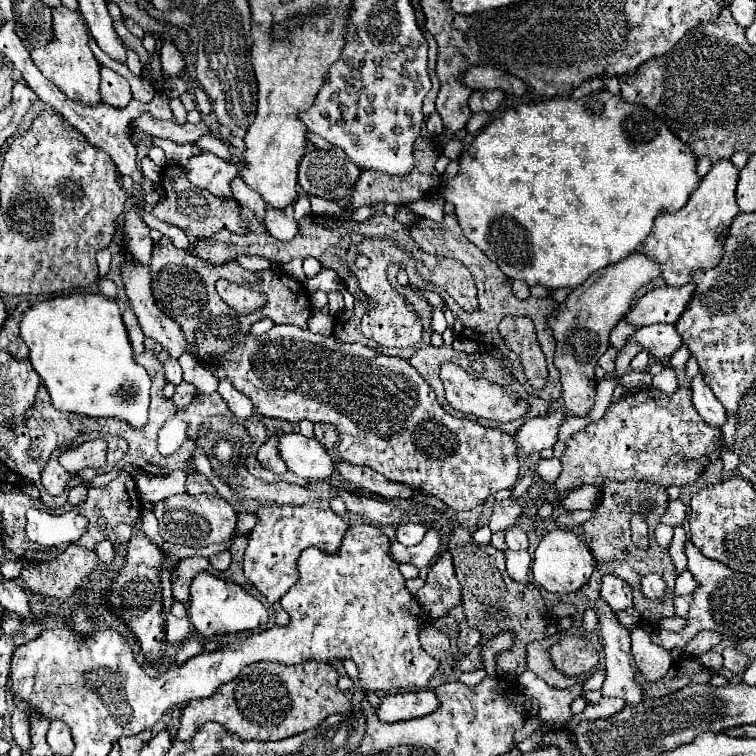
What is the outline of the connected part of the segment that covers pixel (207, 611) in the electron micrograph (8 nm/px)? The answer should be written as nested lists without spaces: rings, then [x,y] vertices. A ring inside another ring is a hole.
[[[199,573],[191,581],[189,619],[203,637],[215,637],[215,635],[239,633],[239,631],[263,627],[269,621],[269,613],[265,605],[253,595],[249,595],[241,585],[217,579],[209,573]]]

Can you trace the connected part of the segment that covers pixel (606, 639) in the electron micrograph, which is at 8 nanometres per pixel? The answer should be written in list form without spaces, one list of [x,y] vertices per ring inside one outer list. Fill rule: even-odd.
[[[601,599],[597,601],[597,615],[599,615],[599,631],[603,637],[603,647],[605,647],[605,669],[607,669],[607,679],[601,687],[605,697],[621,697],[625,699],[629,705],[637,705],[643,699],[643,691],[641,685],[635,683],[635,659],[631,655],[631,639],[629,639],[629,629],[625,625],[621,625],[617,621],[617,615],[611,611],[611,607],[607,603],[603,603]]]

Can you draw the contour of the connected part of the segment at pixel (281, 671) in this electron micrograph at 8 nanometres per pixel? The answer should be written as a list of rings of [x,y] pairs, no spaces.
[[[307,661],[303,665],[283,665],[283,663],[253,663],[243,667],[241,673],[219,687],[215,695],[207,699],[189,701],[182,710],[180,728],[176,739],[186,741],[195,734],[195,729],[207,721],[221,723],[227,731],[243,739],[269,739],[279,741],[307,731],[331,713],[351,711],[351,703],[345,693],[337,687],[339,673],[329,663]]]

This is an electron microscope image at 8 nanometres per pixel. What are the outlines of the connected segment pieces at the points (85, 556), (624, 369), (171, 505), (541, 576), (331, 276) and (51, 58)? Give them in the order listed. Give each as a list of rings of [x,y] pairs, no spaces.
[[[69,545],[61,557],[43,563],[43,565],[27,565],[21,573],[21,581],[33,593],[55,599],[59,603],[67,603],[73,595],[75,587],[91,573],[97,565],[97,555],[85,547]]]
[[[631,339],[625,341],[625,347],[619,351],[617,361],[615,361],[615,375],[617,375],[617,377],[629,373],[629,369],[631,369],[629,363],[631,363],[631,359],[633,359],[639,351],[643,351],[643,345],[639,345],[639,343],[631,341]]]
[[[189,493],[173,495],[173,497],[157,503],[155,509],[157,509],[161,537],[175,545],[205,547],[211,543],[229,541],[235,531],[235,523],[237,523],[233,507],[225,499],[221,499],[217,493],[213,493],[213,495],[207,495],[207,493],[203,493],[203,495],[189,495]]]
[[[553,529],[541,539],[539,547],[535,549],[535,561],[531,567],[535,581],[545,591],[557,593],[557,595],[579,591],[589,581],[593,569],[595,569],[595,561],[593,561],[591,551],[587,549],[585,541],[565,529]]]
[[[321,269],[321,273],[313,279],[307,279],[305,287],[309,291],[325,291],[325,293],[331,293],[331,291],[339,291],[341,287],[341,281],[337,277],[335,271],[331,269]]]
[[[65,5],[53,9],[53,39],[49,45],[41,49],[33,49],[31,57],[37,69],[57,85],[69,99],[83,101],[85,105],[97,105],[99,97],[99,61],[95,59],[89,47],[89,31],[77,9],[69,9]]]

